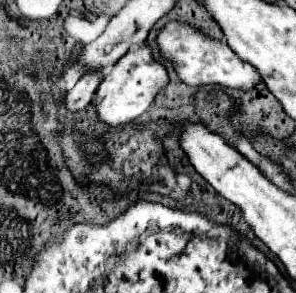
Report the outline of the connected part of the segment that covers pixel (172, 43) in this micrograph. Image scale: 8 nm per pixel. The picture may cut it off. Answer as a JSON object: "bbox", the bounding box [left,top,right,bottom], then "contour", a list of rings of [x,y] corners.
{"bbox":[156,21,260,89],"contour":[[[178,21],[168,23],[158,33],[156,41],[164,57],[174,63],[178,77],[188,85],[194,85],[194,87],[222,85],[230,89],[250,89],[260,81],[260,75],[256,73],[256,69],[244,63],[224,41],[214,41],[186,23],[178,23]]]}

